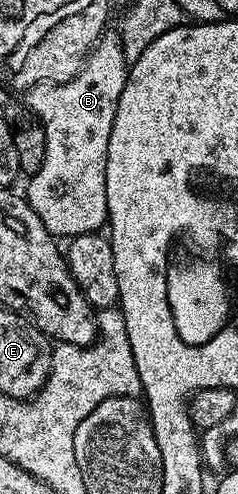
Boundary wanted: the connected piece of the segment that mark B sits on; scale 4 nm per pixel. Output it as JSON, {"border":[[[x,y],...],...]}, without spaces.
{"border":[[[108,30],[97,40],[95,48],[89,52],[74,79],[64,84],[38,84],[27,89],[26,103],[42,122],[46,134],[46,158],[42,162],[42,170],[31,176],[27,201],[34,214],[42,218],[42,226],[46,226],[51,236],[71,238],[87,232],[100,232],[108,224],[106,154],[110,146],[114,114],[118,110],[118,98],[128,80],[129,67],[130,64],[124,60],[119,31]]]}

